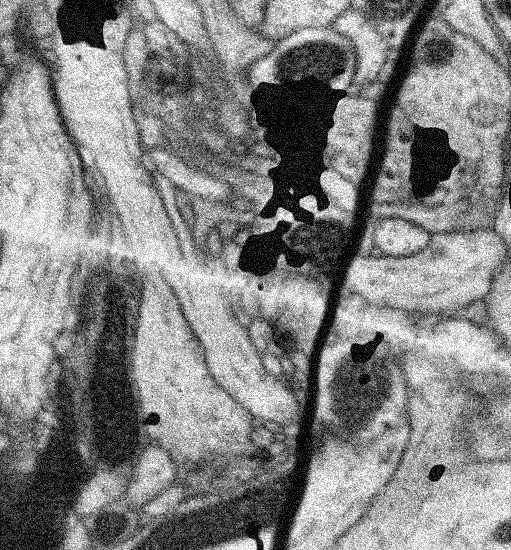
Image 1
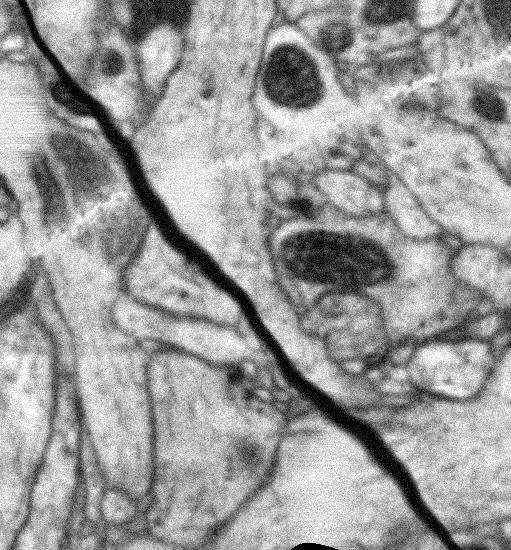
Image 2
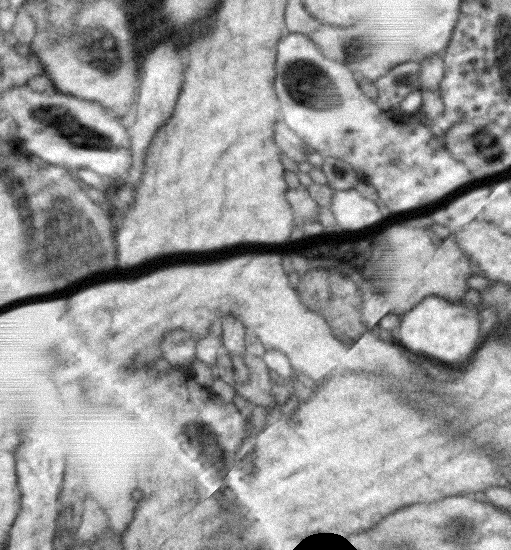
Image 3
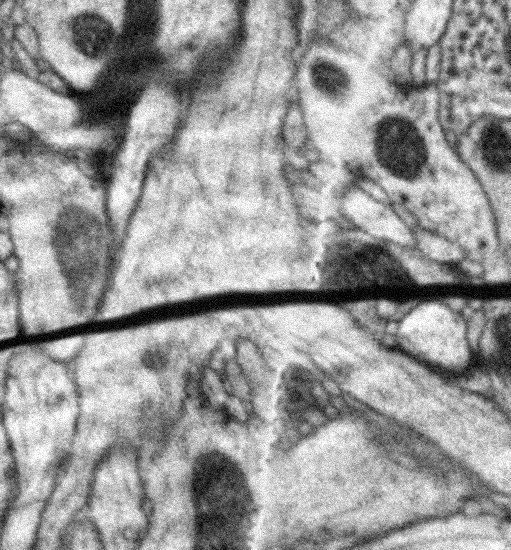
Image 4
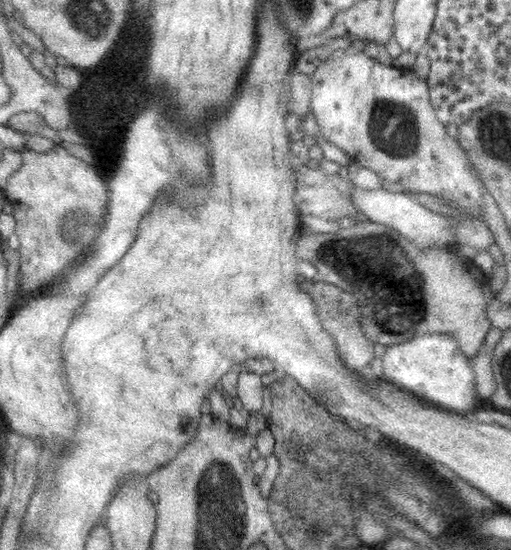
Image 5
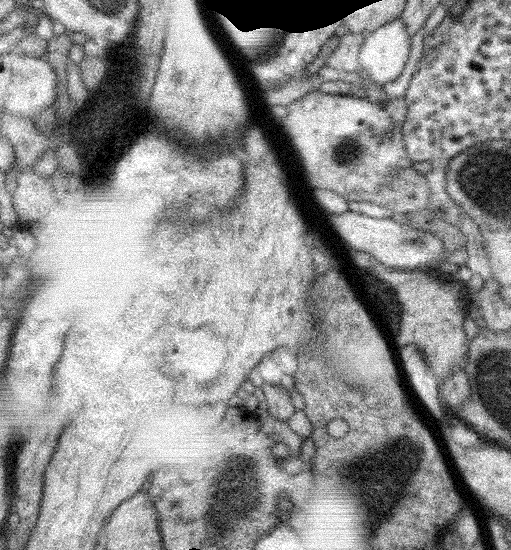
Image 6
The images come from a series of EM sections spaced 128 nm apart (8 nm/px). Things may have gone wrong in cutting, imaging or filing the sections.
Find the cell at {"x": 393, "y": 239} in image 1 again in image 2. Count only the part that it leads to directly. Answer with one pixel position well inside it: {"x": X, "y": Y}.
{"x": 509, "y": 291}

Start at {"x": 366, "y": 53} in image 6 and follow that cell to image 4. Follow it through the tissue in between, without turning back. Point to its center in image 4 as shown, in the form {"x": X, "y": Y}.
{"x": 429, "y": 17}

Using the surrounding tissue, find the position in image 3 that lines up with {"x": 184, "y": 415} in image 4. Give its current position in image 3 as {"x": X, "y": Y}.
{"x": 168, "y": 397}

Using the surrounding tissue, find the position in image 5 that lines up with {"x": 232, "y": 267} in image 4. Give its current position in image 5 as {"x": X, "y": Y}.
{"x": 240, "y": 248}

